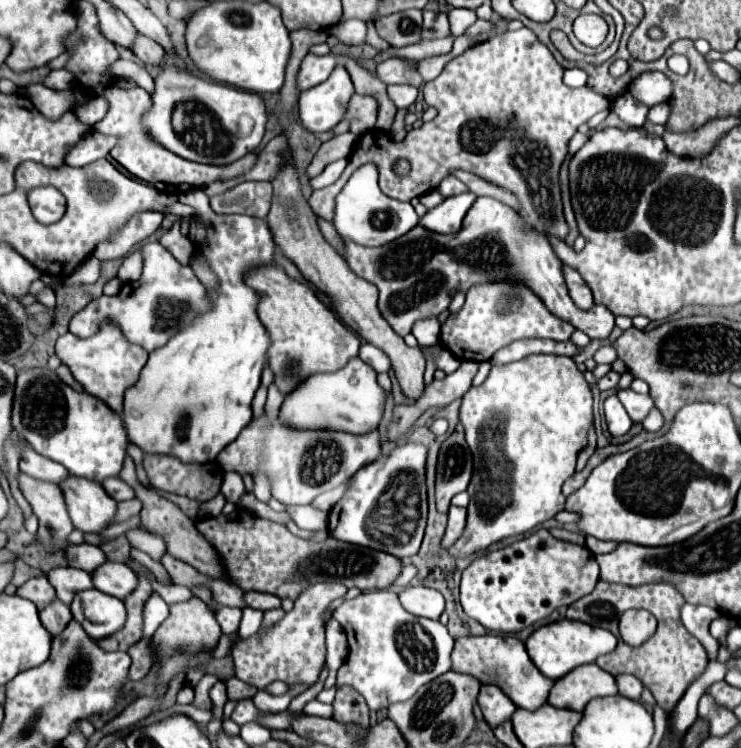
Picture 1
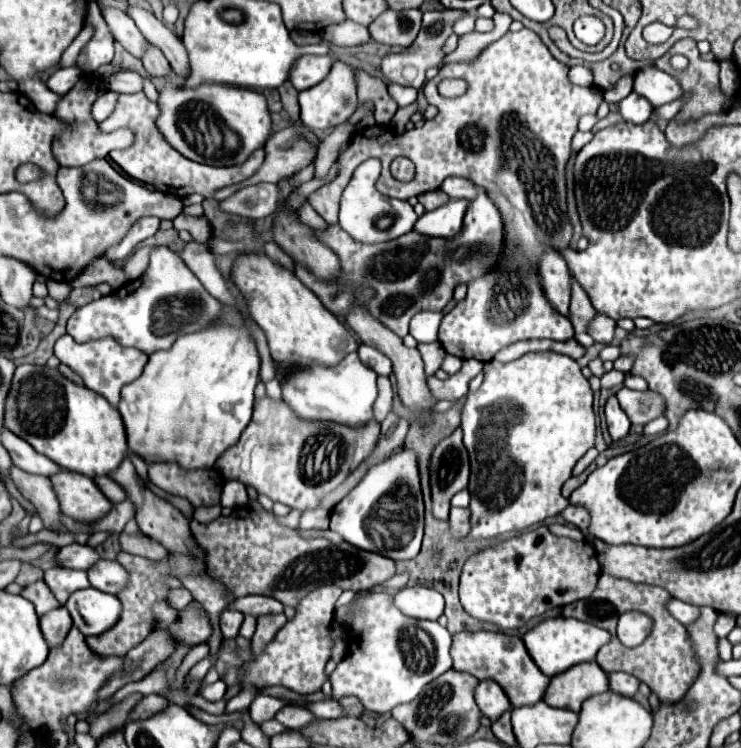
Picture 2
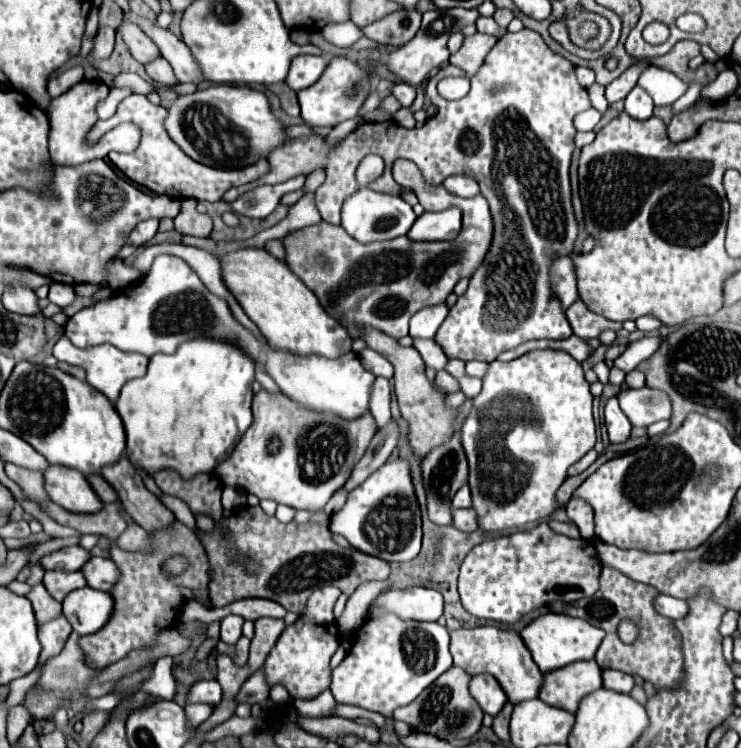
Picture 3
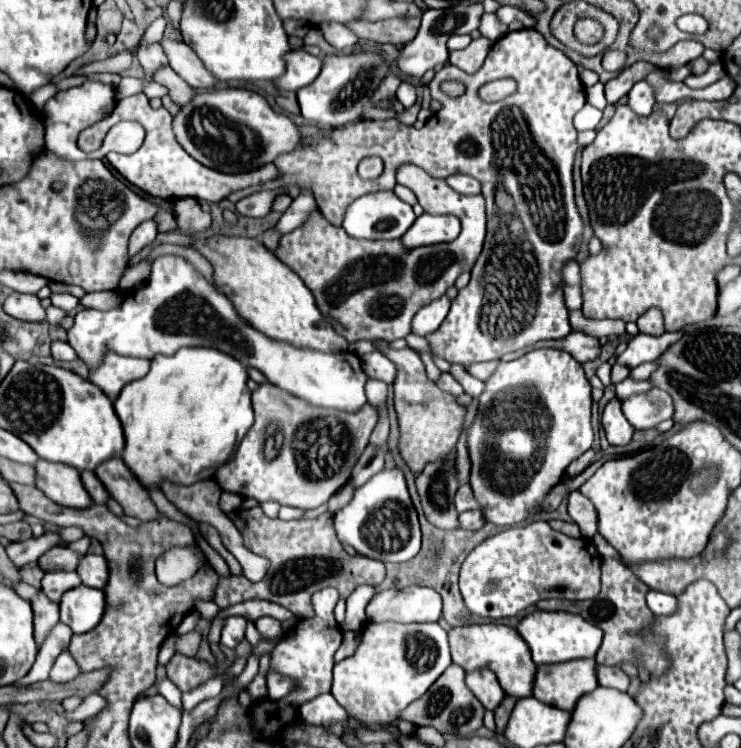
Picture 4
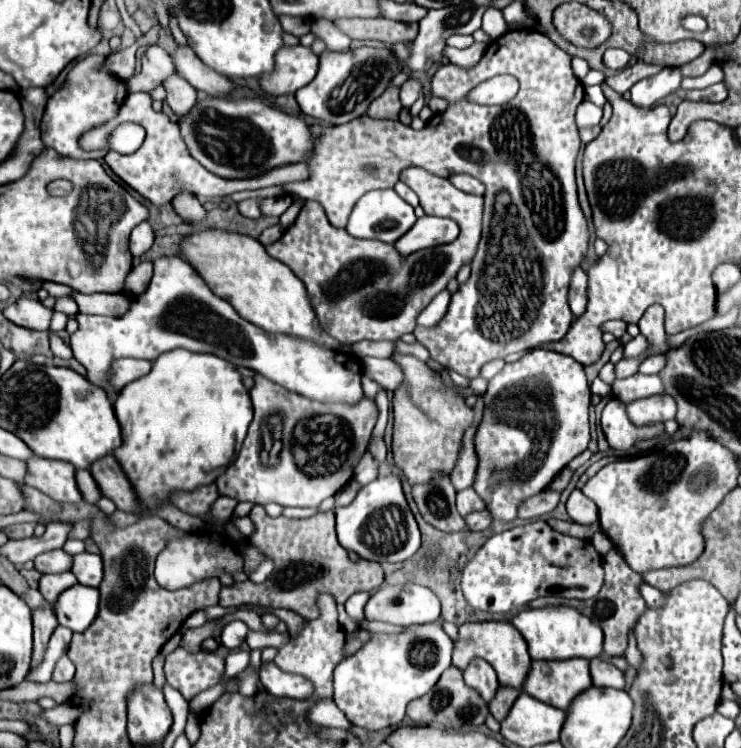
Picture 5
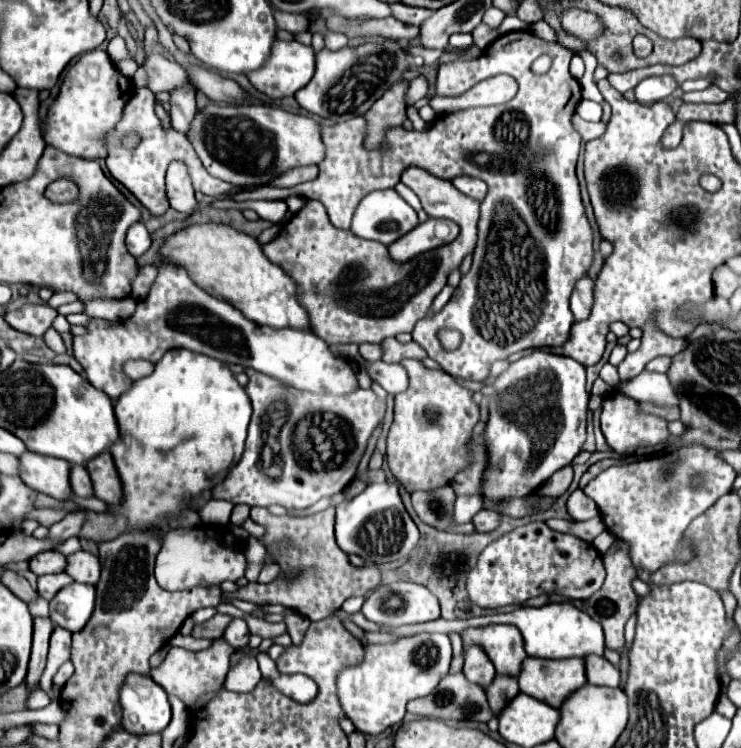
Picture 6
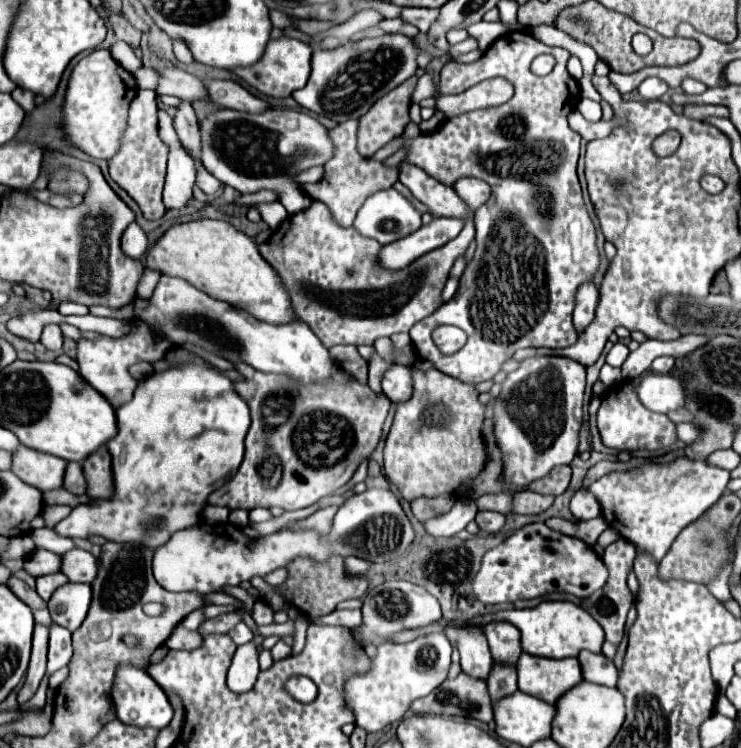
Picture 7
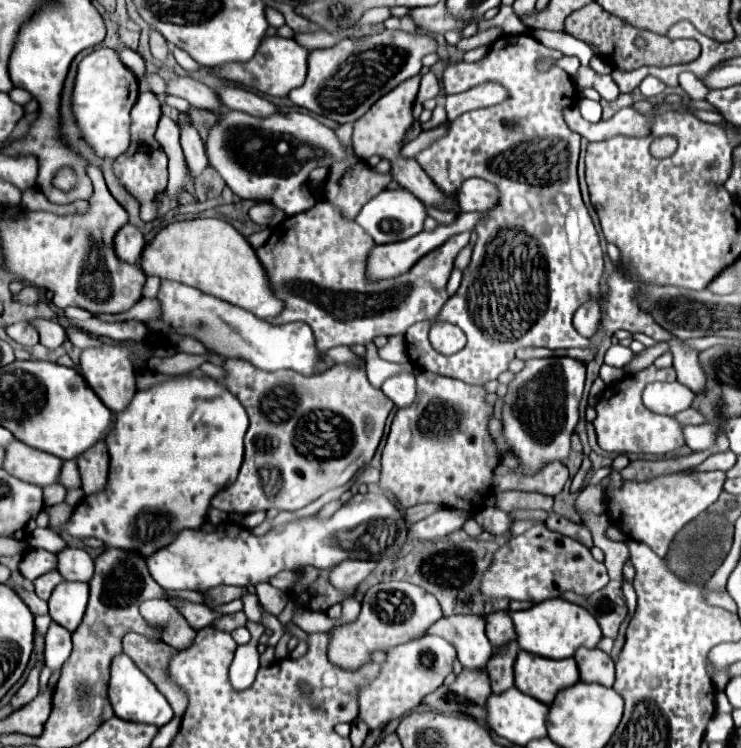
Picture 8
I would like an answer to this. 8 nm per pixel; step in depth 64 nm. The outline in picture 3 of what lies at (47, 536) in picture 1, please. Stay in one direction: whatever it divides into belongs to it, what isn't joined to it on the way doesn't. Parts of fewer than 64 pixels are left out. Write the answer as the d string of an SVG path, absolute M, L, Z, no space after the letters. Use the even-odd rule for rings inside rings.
M10 462L4 464L4 470L6 470L6 476L10 480L14 480L24 490L24 494L28 494L32 500L36 500L36 502L46 502L48 500L48 494L44 490L42 472L32 472L32 470L20 468L20 466L10 464Z

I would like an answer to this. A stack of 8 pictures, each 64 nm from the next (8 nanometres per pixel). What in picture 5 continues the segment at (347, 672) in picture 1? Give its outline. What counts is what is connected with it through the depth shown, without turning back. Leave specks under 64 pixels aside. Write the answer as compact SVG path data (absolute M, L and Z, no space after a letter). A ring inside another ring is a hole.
M434 624L410 626L402 634L372 634L372 638L334 670L334 702L346 718L368 732L396 726L404 720L410 700L424 696L450 666L452 640Z

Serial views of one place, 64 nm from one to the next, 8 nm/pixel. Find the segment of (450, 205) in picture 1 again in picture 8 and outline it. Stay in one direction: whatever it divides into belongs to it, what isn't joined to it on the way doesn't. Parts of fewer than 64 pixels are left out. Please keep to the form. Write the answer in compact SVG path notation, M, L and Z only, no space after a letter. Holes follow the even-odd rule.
M478 212L458 214L458 218L456 218L454 224L450 224L450 226L440 224L434 232L420 232L420 234L416 234L416 236L404 240L404 242L392 242L392 244L380 244L380 246L376 244L376 246L372 248L372 252L368 254L368 260L366 260L366 276L368 276L368 280L370 280L370 282L380 282L380 280L388 280L388 278L392 278L392 276L400 276L400 274L408 272L424 254L428 254L428 252L434 250L436 246L444 244L450 236L460 234L460 232L472 232L472 230L476 228L478 220L480 220L480 214L478 214Z

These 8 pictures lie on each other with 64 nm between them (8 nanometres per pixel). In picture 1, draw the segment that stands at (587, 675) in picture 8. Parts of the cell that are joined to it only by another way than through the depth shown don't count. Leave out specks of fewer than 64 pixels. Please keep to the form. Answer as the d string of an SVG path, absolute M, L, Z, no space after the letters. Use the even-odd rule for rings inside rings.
M618 674L616 676L616 686L618 686L618 694L630 698L630 700L638 700L642 694L642 682L632 676L632 674Z

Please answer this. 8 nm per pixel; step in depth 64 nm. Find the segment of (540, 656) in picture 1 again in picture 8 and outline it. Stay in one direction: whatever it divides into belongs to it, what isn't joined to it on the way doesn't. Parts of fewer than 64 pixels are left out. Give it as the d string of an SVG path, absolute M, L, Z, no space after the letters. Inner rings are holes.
M562 598L544 600L528 610L510 612L510 618L514 622L516 640L518 640L520 648L526 652L544 656L544 658L554 658L554 660L570 658L570 656L574 656L576 648L580 648L580 646L596 648L598 640L602 638L596 618L588 610L584 610L582 606L576 606L576 604L566 602Z

